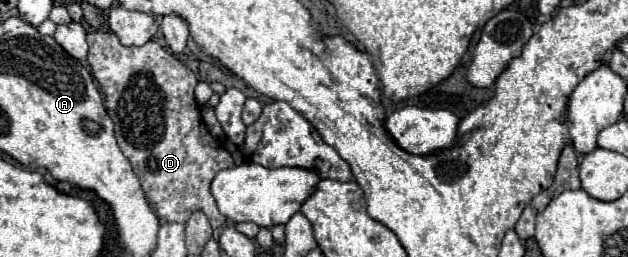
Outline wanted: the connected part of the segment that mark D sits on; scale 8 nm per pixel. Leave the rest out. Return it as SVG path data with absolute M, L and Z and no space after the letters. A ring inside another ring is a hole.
M98 30L88 34L88 46L88 64L106 96L106 110L116 126L118 146L130 160L136 176L140 178L142 188L152 204L152 210L162 222L182 224L190 218L192 212L202 210L208 216L212 228L222 228L228 218L220 214L216 200L210 192L210 184L220 170L232 168L234 160L230 152L226 152L218 144L218 140L208 132L206 124L202 122L198 104L194 100L194 88L198 84L194 72L188 70L172 52L164 50L154 40L138 48L126 48L118 42L114 34Z

